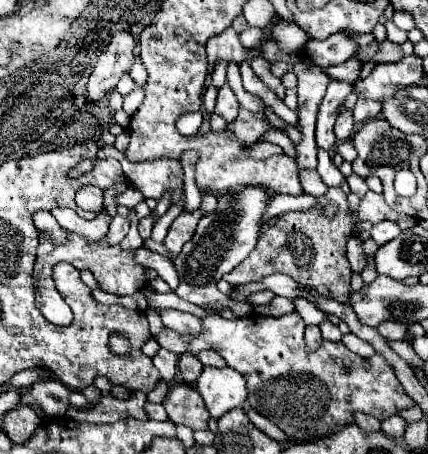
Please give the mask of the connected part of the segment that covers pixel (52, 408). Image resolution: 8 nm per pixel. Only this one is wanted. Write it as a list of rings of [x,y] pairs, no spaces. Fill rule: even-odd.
[[[50,378],[36,382],[30,390],[18,388],[20,404],[18,406],[38,406],[48,418],[62,418],[70,406],[70,390],[60,384],[60,380]]]

